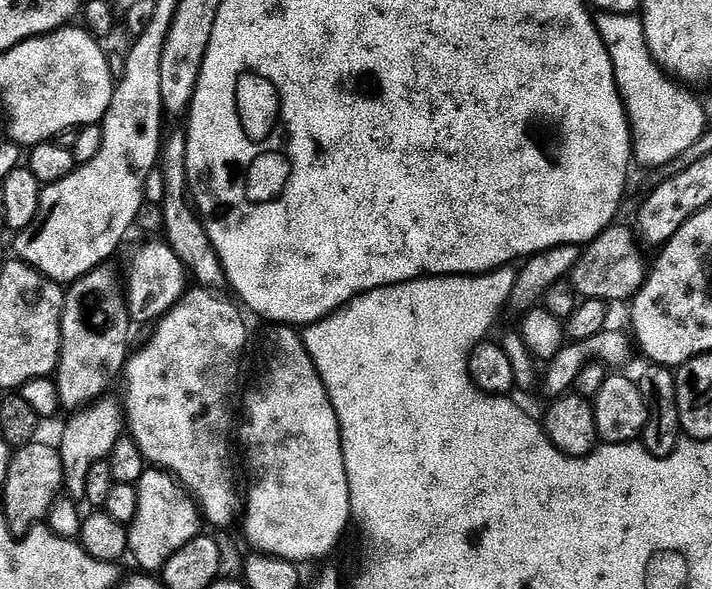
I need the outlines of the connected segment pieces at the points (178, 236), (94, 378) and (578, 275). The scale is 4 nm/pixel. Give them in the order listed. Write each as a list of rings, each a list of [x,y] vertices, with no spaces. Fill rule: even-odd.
[[[183,131],[176,132],[172,137],[165,139],[162,144],[162,151],[158,161],[158,169],[165,178],[165,198],[162,203],[164,210],[164,236],[169,248],[174,250],[174,254],[184,263],[185,273],[189,277],[196,279],[195,283],[201,288],[207,290],[220,290],[218,288],[225,287],[226,277],[224,275],[224,267],[218,258],[218,254],[214,250],[214,246],[210,242],[208,232],[204,228],[204,221],[200,219],[195,207],[190,203],[186,193],[189,191],[188,186],[188,167],[186,166],[186,154],[188,153],[188,137]]]
[[[112,266],[90,270],[82,278],[67,285],[64,309],[60,311],[60,363],[54,379],[65,409],[83,407],[99,399],[108,383],[125,371],[130,359],[128,324],[130,313],[125,285],[116,277]]]
[[[613,226],[601,232],[580,253],[580,261],[570,273],[570,283],[581,297],[590,300],[631,301],[646,279],[644,256],[636,245],[637,237],[628,228]]]

